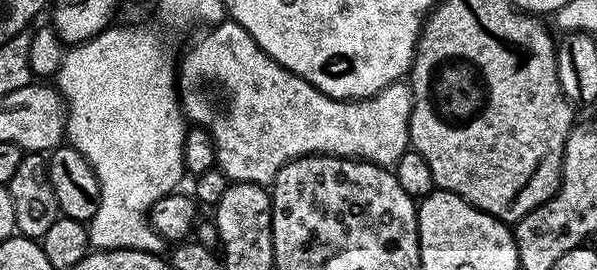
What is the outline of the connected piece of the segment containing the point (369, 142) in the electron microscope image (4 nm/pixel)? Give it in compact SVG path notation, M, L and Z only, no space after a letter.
M221 21L206 31L209 32L202 39L195 40L193 47L187 48L185 56L179 59L175 86L186 120L208 131L217 154L216 166L232 182L272 184L280 167L304 155L342 155L345 159L366 159L369 163L392 168L399 157L410 150L409 118L413 108L413 89L408 82L395 82L370 99L333 99L286 67L279 66L266 51L261 50L251 33L237 23Z

